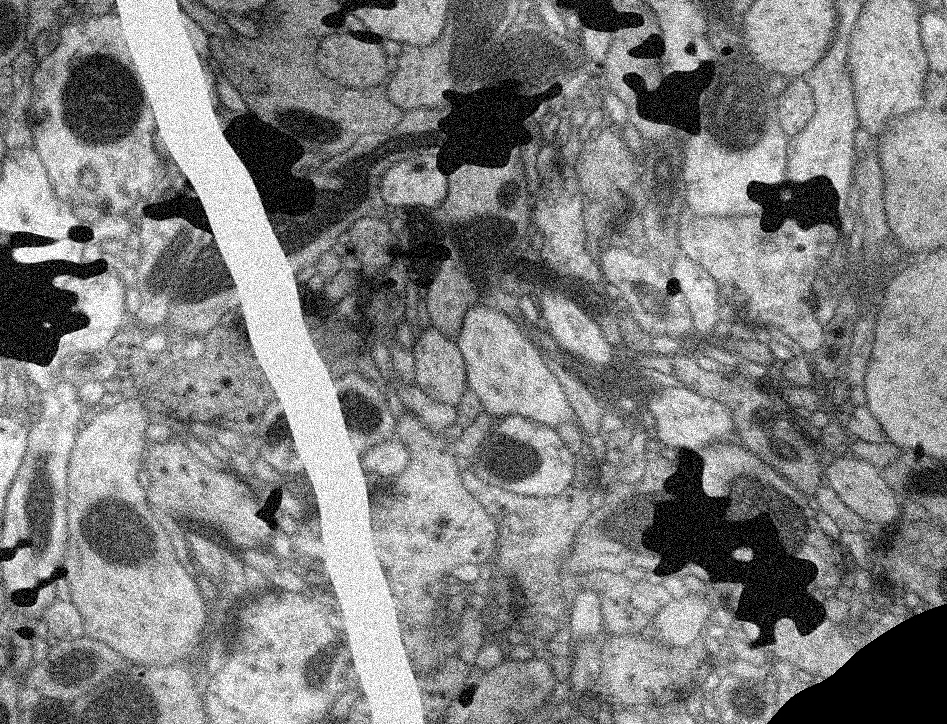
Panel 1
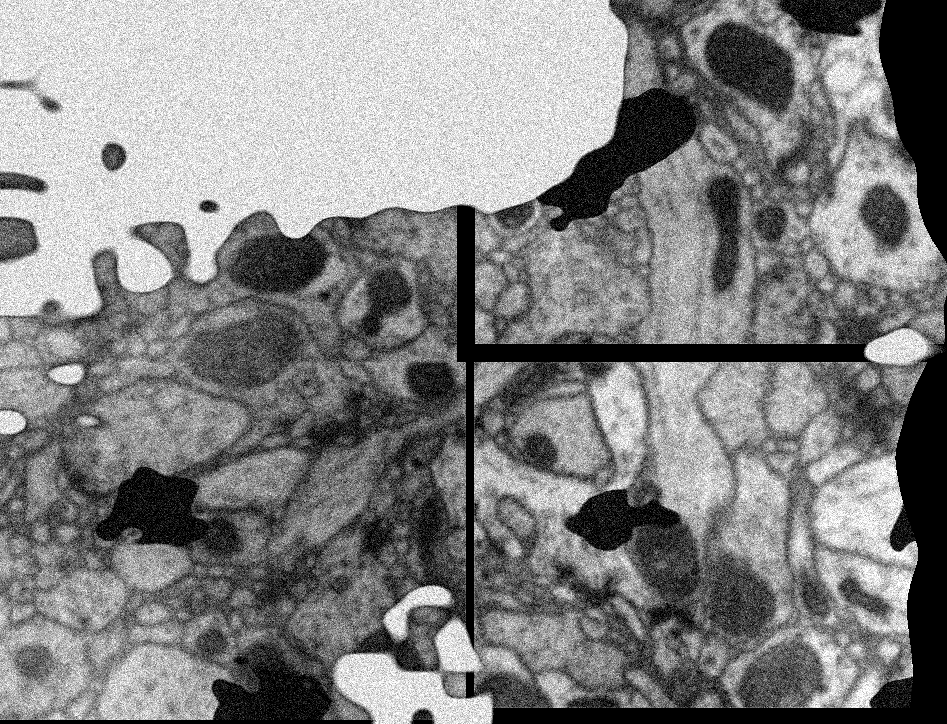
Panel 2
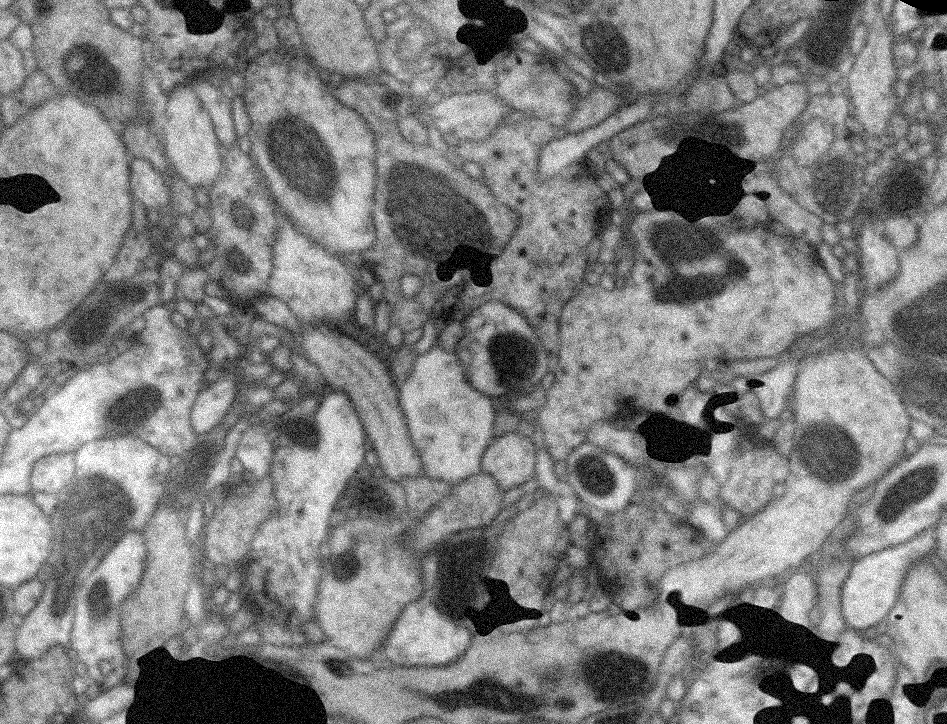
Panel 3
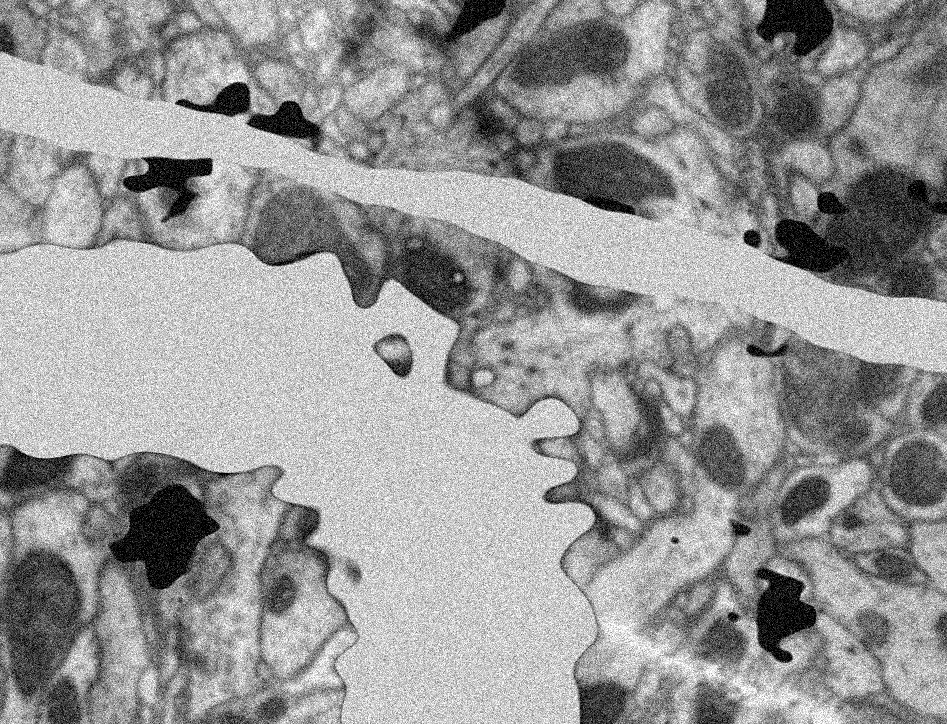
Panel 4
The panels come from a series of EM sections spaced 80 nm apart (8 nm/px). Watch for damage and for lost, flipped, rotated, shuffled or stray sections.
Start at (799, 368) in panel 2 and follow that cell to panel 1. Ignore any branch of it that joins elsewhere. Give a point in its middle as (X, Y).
(355, 61)

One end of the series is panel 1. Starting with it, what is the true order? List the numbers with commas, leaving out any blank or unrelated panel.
1, 3, 4, 2

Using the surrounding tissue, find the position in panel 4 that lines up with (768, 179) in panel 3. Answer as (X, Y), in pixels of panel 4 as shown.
(660, 92)

